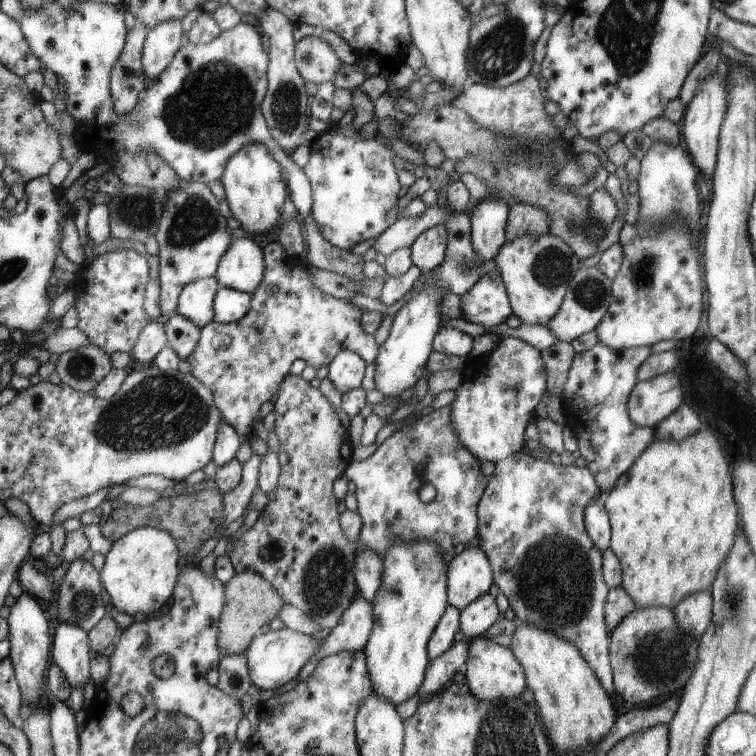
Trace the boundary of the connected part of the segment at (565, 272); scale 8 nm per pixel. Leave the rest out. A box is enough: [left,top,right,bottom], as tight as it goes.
[494,232,580,324]

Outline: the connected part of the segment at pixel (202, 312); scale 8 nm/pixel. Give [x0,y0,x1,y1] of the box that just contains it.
[176,277,219,328]

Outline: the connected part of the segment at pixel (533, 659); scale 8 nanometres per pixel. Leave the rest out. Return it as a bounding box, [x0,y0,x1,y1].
[511,624,617,752]

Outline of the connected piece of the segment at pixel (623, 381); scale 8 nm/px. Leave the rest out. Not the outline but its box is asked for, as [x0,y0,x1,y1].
[562,342,655,495]

